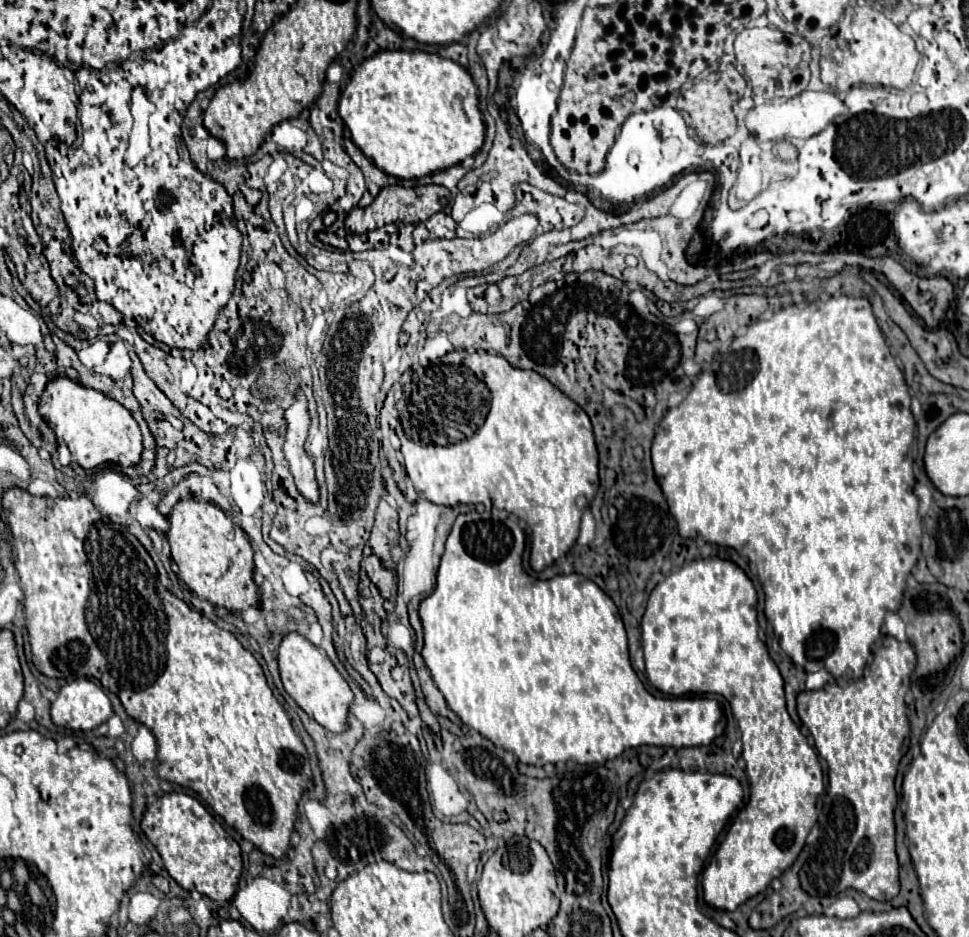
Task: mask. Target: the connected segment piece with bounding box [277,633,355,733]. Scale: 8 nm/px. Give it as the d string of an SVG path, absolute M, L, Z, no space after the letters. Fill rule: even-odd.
M287 633L279 645L279 669L281 669L281 681L285 691L295 699L295 703L319 725L333 733L343 733L349 729L347 725L347 713L355 699L349 683L341 677L341 673L335 669L335 665L329 661L327 653L319 647L315 647L311 641L307 641L299 633Z

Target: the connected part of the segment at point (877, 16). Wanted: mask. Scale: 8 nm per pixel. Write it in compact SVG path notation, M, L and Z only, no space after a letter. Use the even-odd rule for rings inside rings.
M855 5L845 9L845 15L835 23L821 41L821 79L833 91L845 91L859 83L903 89L909 83L895 79L913 79L919 61L915 41L903 33L883 11L871 5Z

